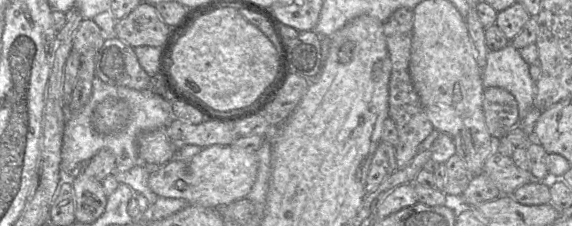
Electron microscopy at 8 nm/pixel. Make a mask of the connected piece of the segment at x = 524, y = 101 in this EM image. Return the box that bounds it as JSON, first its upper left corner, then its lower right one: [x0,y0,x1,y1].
[482,42,536,120]

